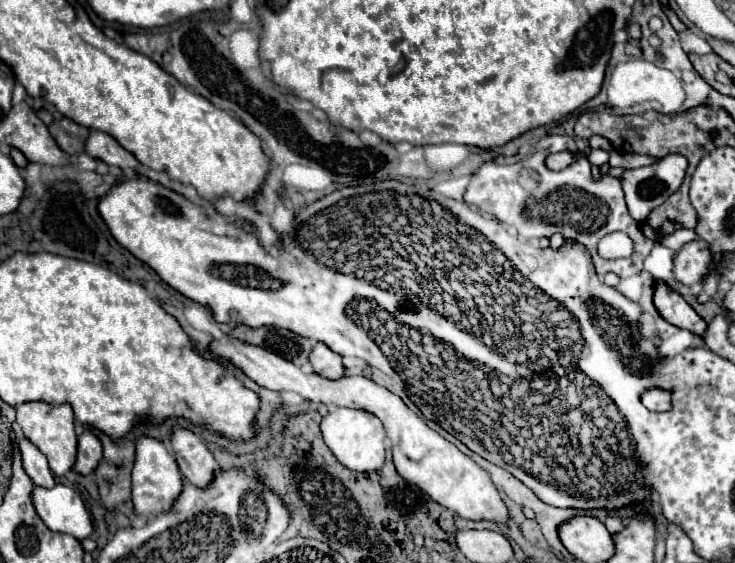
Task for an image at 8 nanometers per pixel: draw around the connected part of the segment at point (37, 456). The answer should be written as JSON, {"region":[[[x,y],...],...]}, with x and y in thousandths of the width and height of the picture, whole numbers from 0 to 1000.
{"region":[[[37,780],[26,783],[26,798],[29,798],[29,812],[31,812],[31,833],[42,847],[42,854],[53,865],[69,869],[75,861],[75,851],[64,826],[64,812]]]}

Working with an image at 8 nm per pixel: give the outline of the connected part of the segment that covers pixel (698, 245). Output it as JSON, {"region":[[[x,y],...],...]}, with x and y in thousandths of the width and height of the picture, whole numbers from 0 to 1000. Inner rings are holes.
{"region":[[[951,425],[932,432],[916,456],[916,492],[937,510],[948,506],[967,474],[970,471],[962,432]]]}

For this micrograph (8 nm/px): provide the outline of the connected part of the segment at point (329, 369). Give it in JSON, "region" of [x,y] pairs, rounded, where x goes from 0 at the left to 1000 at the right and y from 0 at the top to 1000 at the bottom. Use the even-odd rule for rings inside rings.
{"region":[[[431,609],[420,631],[420,641],[429,655],[431,666],[445,670],[445,673],[461,673],[467,670],[467,648],[464,648],[464,631],[450,623],[445,613]]]}

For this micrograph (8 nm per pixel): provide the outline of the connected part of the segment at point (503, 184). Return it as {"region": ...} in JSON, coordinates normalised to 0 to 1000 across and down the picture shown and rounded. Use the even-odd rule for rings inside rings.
{"region":[[[752,240],[750,258],[736,268],[739,279],[720,275],[698,293],[676,293],[671,286],[657,290],[652,304],[641,314],[641,325],[633,339],[633,357],[649,364],[660,378],[668,378],[682,396],[701,403],[714,425],[750,421],[755,414],[763,414],[769,428],[785,428],[796,435],[807,456],[807,471],[815,492],[820,492],[829,481],[842,492],[869,485],[875,460],[888,439],[888,428],[883,428],[872,414],[869,396],[859,389],[850,364],[845,321],[831,311],[823,311],[820,318],[810,321],[804,311],[804,293],[774,293],[761,307],[744,304],[741,275],[761,268],[785,268],[785,258],[771,240]],[[831,410],[848,410],[861,425],[864,442],[856,460],[820,460],[812,449],[815,425]]]}

